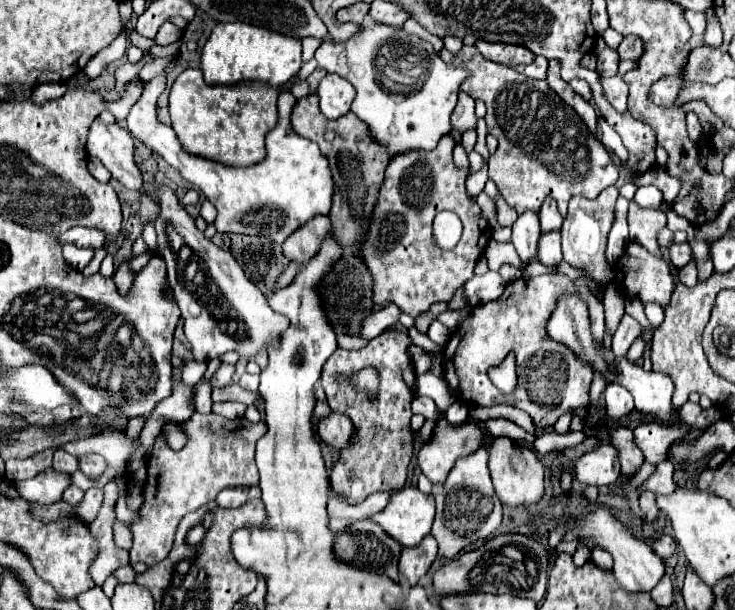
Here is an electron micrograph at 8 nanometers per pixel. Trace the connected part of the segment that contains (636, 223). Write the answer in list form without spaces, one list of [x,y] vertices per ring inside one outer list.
[[[629,204],[627,221],[630,241],[638,242],[649,252],[662,257],[657,234],[666,227],[666,214],[659,209],[639,209]]]

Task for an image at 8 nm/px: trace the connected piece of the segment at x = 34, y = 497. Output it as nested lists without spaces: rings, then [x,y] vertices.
[[[55,469],[41,471],[33,479],[17,481],[19,495],[30,503],[51,504],[61,499],[63,491],[73,485],[69,473],[61,473]]]

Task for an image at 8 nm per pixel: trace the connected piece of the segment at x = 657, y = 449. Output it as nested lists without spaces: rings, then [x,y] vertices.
[[[661,421],[641,423],[633,429],[635,445],[643,451],[649,463],[661,463],[667,459],[669,445],[687,433],[685,425],[667,425]]]

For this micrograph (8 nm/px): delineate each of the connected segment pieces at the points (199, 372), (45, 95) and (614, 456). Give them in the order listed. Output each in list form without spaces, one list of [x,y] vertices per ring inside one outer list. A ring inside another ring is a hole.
[[[187,361],[187,363],[185,363],[185,371],[183,371],[183,383],[185,383],[185,385],[195,385],[195,383],[203,377],[205,369],[207,369],[205,363]]]
[[[43,83],[43,87],[33,89],[31,101],[39,103],[39,99],[41,99],[41,103],[43,103],[43,99],[57,99],[57,97],[61,97],[65,91],[67,91],[67,89],[65,89],[65,83]]]
[[[601,443],[575,461],[573,475],[583,485],[613,485],[621,477],[619,451],[611,443]]]

